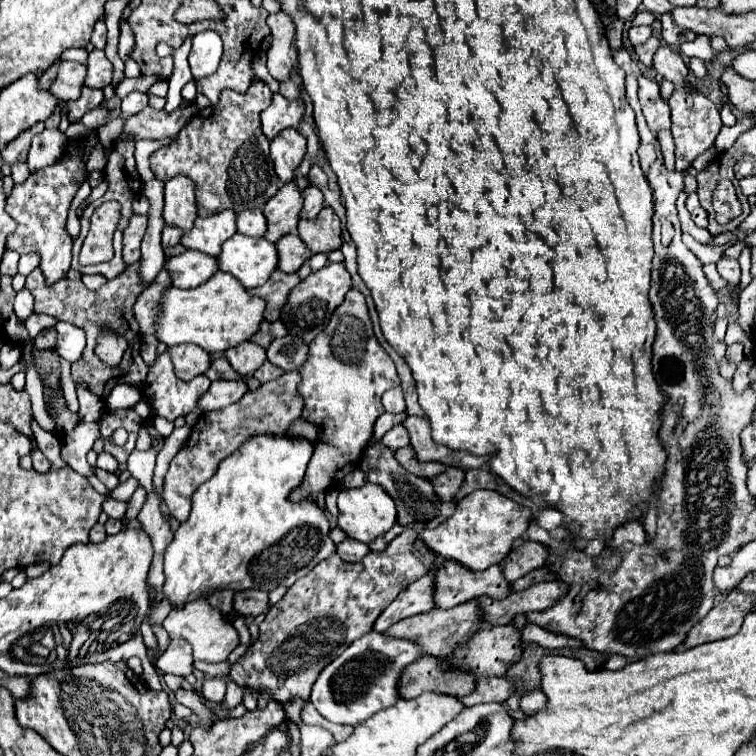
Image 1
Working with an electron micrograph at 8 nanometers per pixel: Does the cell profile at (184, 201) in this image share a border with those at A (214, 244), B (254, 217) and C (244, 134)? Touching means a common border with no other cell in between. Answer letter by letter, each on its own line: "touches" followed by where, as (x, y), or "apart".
A: touches (192, 225)
B: apart
C: touches (194, 187)

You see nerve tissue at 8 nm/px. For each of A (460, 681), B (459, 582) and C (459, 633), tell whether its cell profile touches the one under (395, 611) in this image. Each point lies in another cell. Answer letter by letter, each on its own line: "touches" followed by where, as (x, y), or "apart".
A: apart
B: touches (432, 588)
C: touches (407, 616)

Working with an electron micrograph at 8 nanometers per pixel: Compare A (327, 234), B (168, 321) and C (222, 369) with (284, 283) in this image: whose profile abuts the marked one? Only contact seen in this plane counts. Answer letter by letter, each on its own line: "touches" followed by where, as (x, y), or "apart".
A: apart
B: touches (260, 299)
C: apart

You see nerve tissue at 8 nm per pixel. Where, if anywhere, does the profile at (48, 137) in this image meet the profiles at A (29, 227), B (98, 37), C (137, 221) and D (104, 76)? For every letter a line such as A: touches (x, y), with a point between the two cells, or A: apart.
A: touches (55, 163)
B: apart
C: apart
D: apart

